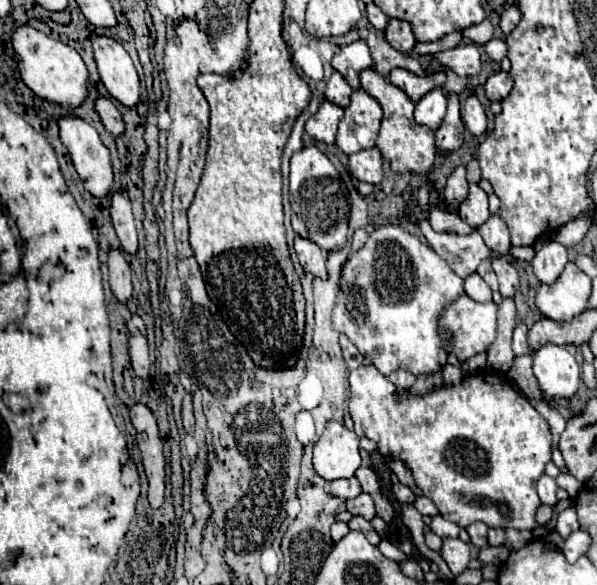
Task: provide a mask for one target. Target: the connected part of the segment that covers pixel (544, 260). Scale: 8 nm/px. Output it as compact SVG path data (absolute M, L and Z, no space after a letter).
M551 241L535 253L531 265L533 265L533 273L539 279L539 283L551 285L557 281L557 277L567 265L567 249L561 243Z

